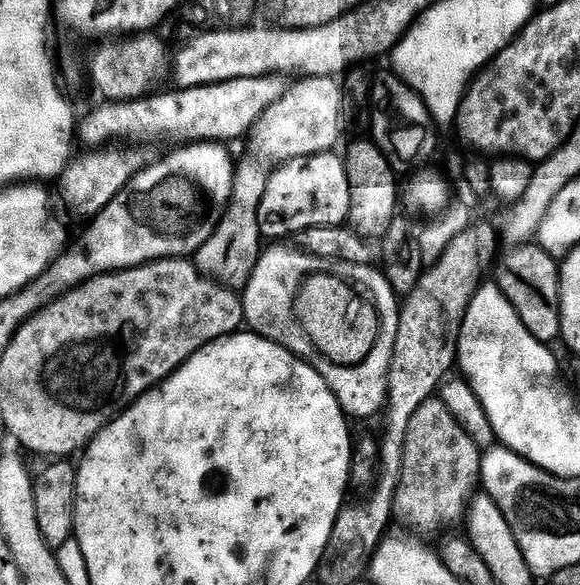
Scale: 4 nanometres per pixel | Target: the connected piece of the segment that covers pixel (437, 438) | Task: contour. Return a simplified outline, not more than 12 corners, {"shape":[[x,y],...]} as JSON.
{"shape":[[440,398],[411,417],[396,522],[468,516],[482,452]]}

